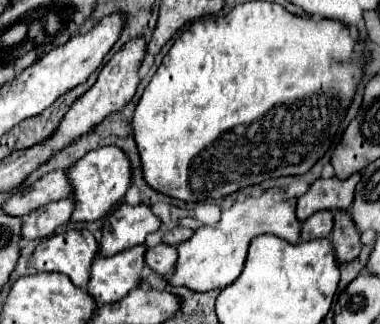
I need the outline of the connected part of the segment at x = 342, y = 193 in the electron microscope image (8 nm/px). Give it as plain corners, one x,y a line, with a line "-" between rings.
351,175
349,179
341,181
337,177
331,179
317,179
309,191
301,197
297,197
297,219
305,221
309,215
317,211
337,211
337,209
349,209
347,205
353,203
355,185
361,179
361,175

